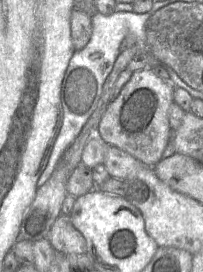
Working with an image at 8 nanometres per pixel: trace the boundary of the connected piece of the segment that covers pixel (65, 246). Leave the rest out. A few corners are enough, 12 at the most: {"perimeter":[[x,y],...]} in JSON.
{"perimeter":[[61,214],[47,239],[64,255],[87,252],[86,241]]}

